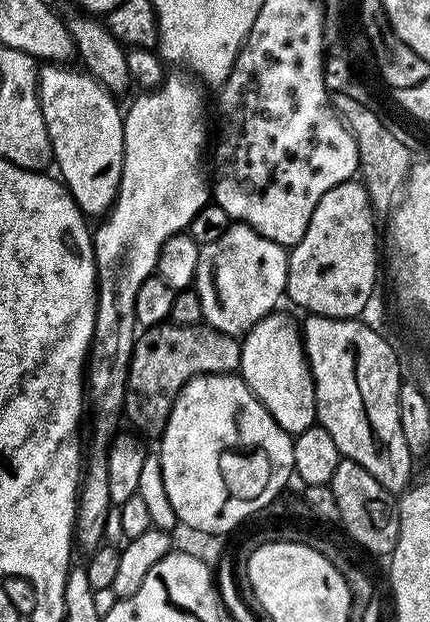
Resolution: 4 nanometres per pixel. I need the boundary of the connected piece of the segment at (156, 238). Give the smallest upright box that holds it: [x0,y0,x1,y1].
[75,73,211,553]

